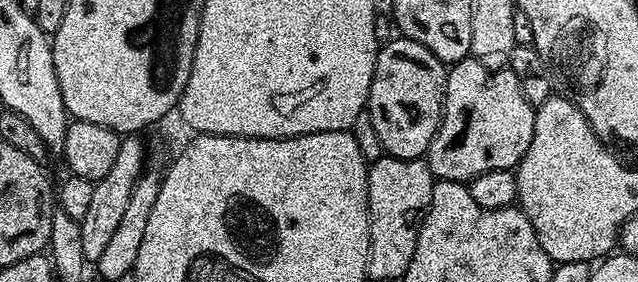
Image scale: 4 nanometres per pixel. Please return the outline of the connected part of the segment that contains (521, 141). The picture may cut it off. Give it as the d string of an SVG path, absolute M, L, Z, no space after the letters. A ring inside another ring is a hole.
M471 56L455 63L444 80L440 126L426 155L433 179L467 184L474 176L482 176L482 172L519 166L526 148L530 148L535 119L535 109L522 96L518 76L512 70L488 70Z

